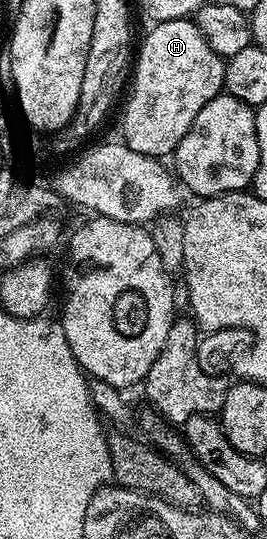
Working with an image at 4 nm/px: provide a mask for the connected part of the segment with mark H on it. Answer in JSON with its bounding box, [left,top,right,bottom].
[121,20,226,159]

